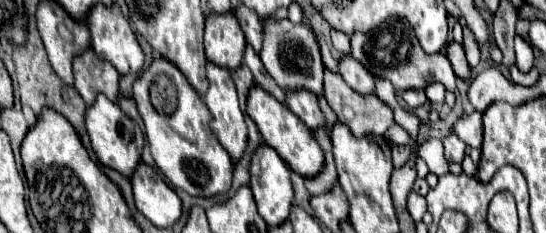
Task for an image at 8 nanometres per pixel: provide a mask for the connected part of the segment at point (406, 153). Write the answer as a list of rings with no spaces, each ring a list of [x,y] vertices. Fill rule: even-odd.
[[[392,146],[391,158],[394,168],[402,168],[410,160],[410,154],[412,154],[410,146]]]

